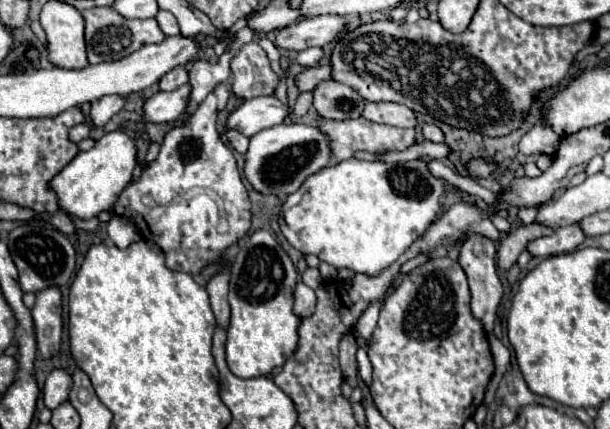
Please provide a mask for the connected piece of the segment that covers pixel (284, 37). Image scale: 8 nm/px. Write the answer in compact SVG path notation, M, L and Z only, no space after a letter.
M316 16L300 20L288 28L282 28L276 32L274 44L282 50L306 50L312 46L324 46L338 38L338 34L344 30L344 18L342 16Z

